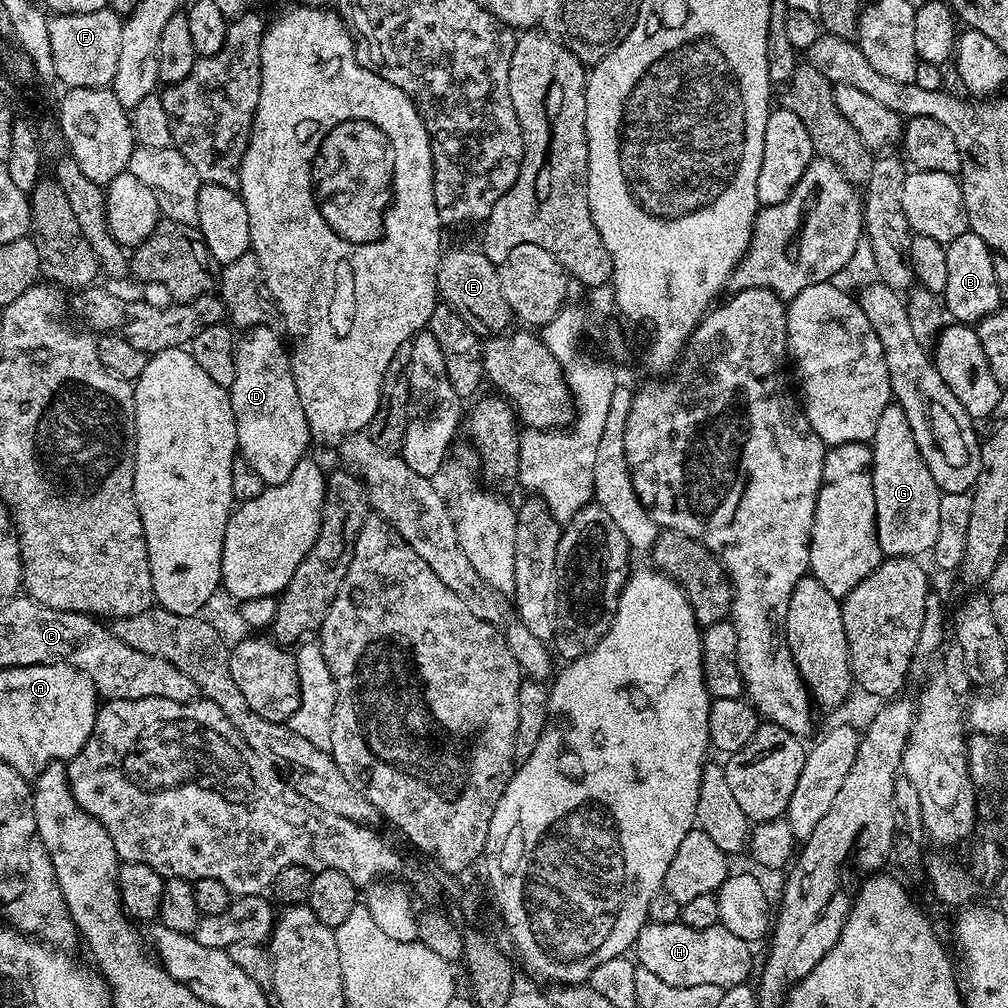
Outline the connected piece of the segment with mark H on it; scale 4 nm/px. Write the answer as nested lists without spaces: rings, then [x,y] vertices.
[[[679,922],[674,924],[647,923],[638,934],[634,945],[634,956],[639,967],[650,970],[662,982],[670,982],[670,986],[718,986],[719,988],[733,988],[736,984],[745,983],[752,972],[752,952],[750,944],[730,934],[720,923],[710,926],[706,930],[694,930],[690,926]]]

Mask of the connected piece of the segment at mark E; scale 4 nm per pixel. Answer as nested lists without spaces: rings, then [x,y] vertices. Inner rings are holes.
[[[462,248],[445,251],[436,271],[436,289],[441,301],[451,305],[477,336],[487,338],[503,335],[511,327],[510,322],[512,323],[514,317],[501,292],[499,269],[486,258],[483,251]]]

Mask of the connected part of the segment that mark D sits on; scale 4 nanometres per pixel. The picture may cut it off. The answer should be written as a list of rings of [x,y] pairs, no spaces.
[[[257,326],[236,346],[236,373],[230,389],[236,419],[239,455],[262,478],[265,486],[281,484],[294,474],[294,466],[305,459],[310,445],[306,414],[292,377],[292,357],[272,326]]]

